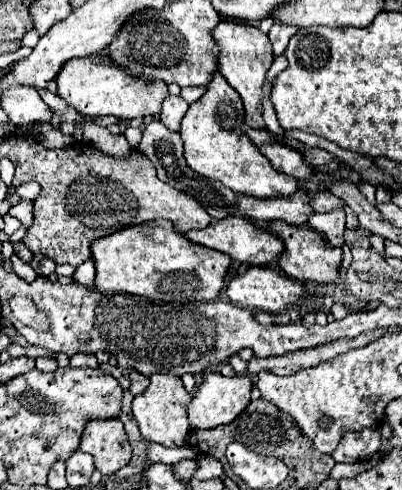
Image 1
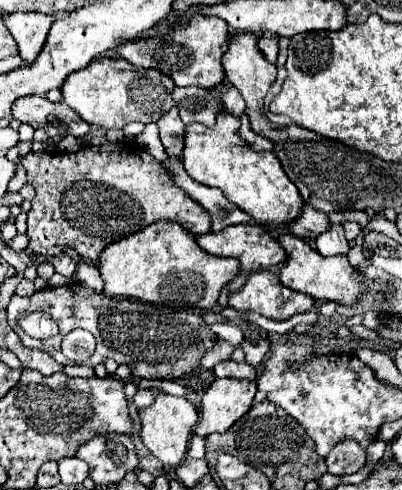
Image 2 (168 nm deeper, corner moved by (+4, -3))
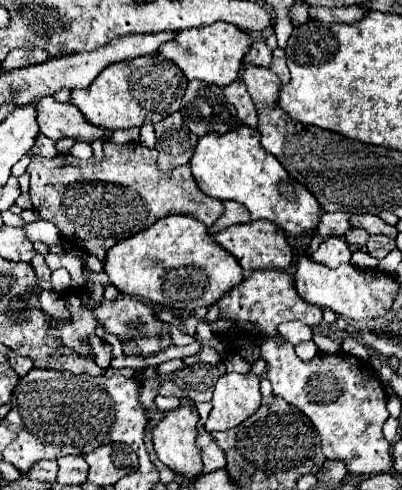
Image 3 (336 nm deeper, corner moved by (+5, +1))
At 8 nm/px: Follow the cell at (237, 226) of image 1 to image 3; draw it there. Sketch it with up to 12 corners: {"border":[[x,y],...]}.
{"border":[[268,220],[212,236],[248,270],[288,268],[292,248]]}

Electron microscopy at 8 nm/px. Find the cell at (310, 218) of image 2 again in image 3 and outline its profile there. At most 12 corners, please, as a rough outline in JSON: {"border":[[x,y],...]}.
{"border":[[324,212],[316,234],[344,236],[350,230],[348,214]]}

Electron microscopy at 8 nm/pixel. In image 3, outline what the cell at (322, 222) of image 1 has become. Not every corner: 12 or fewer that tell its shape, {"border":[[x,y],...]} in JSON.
{"border":[[324,238],[312,260],[330,268],[350,262],[344,238]]}

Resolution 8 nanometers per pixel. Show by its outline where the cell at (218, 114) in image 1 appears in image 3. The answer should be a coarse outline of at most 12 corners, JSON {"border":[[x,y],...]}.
{"border":[[240,126],[204,134],[198,188],[286,234],[314,230],[318,200]]}

